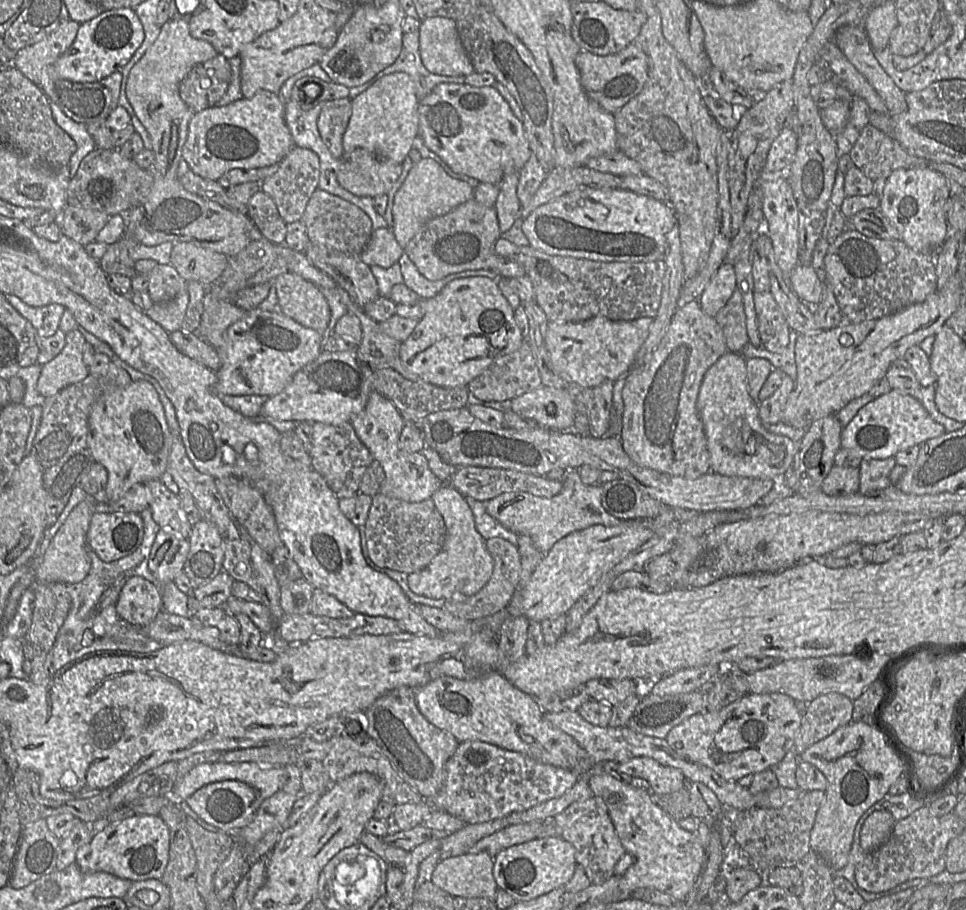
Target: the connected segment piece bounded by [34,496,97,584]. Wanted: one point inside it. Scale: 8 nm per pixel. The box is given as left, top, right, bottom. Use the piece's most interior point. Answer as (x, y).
(66, 559)

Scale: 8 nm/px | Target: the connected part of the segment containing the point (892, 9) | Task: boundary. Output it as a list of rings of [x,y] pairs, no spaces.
[[[895,1],[875,6],[864,21],[864,28],[875,50],[888,47],[891,32],[897,25]]]

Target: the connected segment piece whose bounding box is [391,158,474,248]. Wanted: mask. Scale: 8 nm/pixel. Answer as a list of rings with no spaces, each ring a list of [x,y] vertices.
[[[421,159],[412,166],[404,183],[394,196],[391,230],[397,242],[405,248],[424,224],[473,199],[473,195],[474,188],[469,183],[452,178],[435,160]]]

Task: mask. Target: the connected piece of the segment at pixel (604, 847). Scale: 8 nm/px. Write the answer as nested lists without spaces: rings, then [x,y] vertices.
[[[592,797],[570,804],[553,820],[561,828],[560,838],[575,848],[577,865],[582,866],[592,885],[600,885],[614,876],[614,868],[626,851],[617,836],[614,825],[602,799]]]

